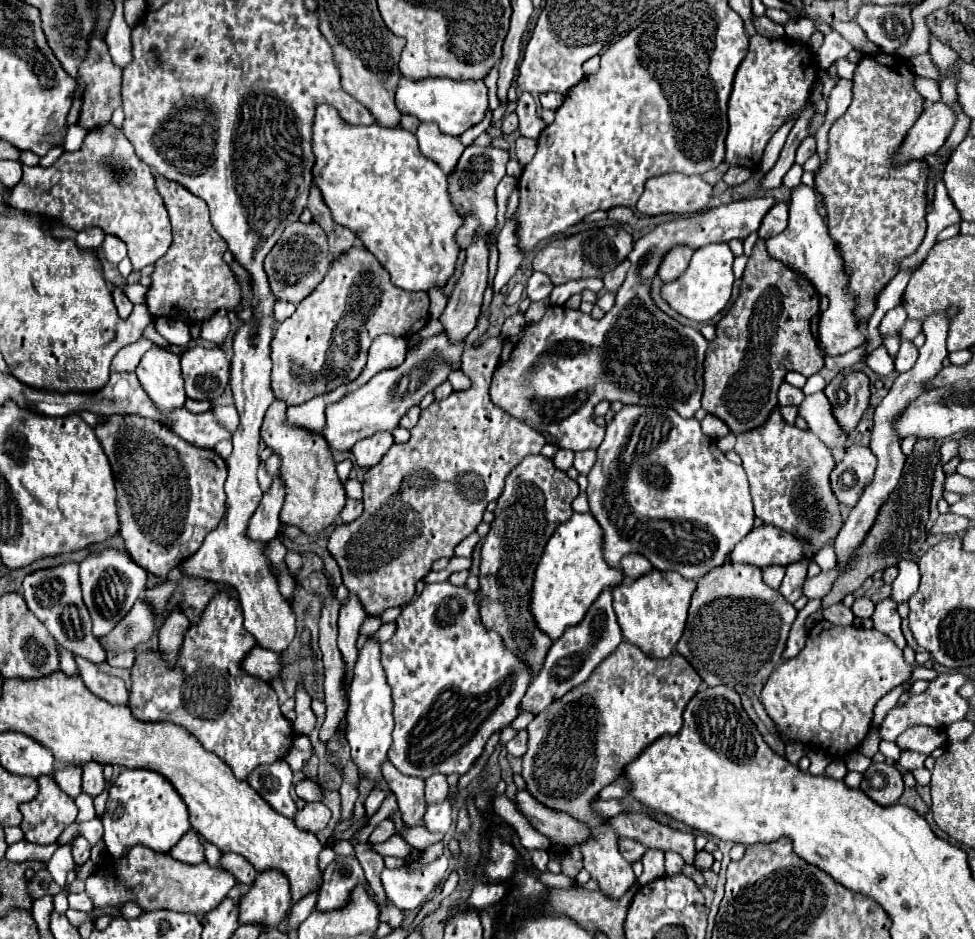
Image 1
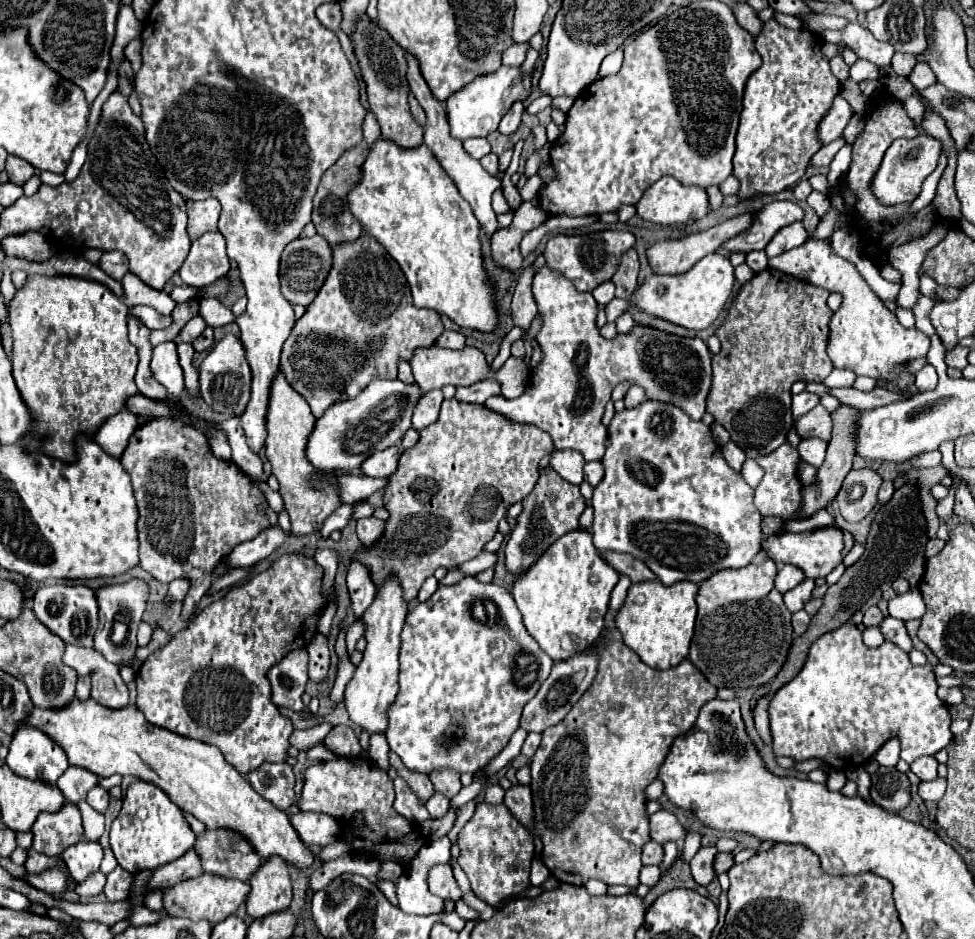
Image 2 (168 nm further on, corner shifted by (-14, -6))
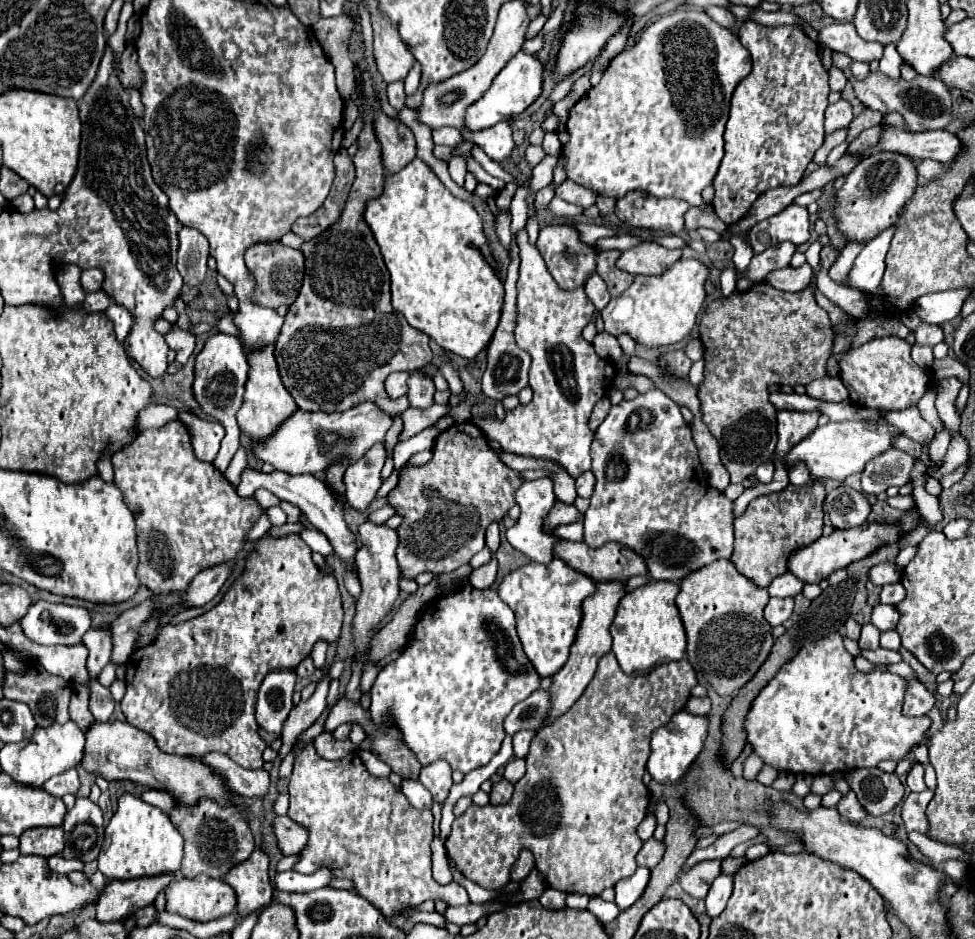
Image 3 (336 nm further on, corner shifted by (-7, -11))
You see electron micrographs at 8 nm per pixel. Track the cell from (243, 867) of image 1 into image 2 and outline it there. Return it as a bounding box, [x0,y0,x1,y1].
[194,830,262,880]

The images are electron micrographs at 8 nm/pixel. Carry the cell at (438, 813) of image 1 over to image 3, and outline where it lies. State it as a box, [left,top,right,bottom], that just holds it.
[401,781,433,809]

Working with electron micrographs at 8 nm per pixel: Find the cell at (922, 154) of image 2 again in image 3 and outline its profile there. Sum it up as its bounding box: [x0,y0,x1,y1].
[835,153,917,241]

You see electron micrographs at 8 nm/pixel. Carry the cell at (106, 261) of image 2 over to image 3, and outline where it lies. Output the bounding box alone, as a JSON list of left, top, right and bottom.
[81,269,103,291]

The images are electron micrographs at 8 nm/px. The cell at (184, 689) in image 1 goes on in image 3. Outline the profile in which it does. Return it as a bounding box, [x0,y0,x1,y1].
[121,535,343,769]

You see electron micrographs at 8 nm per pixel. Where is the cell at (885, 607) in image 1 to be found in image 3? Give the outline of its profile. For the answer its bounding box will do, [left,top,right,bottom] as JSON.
[859,623,881,649]

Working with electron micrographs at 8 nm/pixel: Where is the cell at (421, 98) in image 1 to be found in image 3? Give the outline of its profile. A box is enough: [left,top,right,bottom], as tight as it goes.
[463,51,543,131]

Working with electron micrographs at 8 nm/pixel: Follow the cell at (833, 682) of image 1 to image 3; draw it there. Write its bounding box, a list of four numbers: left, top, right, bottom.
[747,633,933,775]

